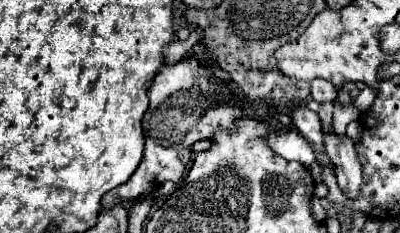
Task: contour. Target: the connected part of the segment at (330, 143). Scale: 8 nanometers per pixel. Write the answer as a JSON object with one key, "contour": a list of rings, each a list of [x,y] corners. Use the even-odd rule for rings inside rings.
{"contour":[[[320,103],[318,117],[322,121],[325,134],[325,149],[330,161],[336,167],[338,185],[348,193],[352,199],[360,195],[362,185],[362,167],[356,161],[356,150],[354,143],[346,136],[340,138],[333,128],[334,105],[332,103]]]}

